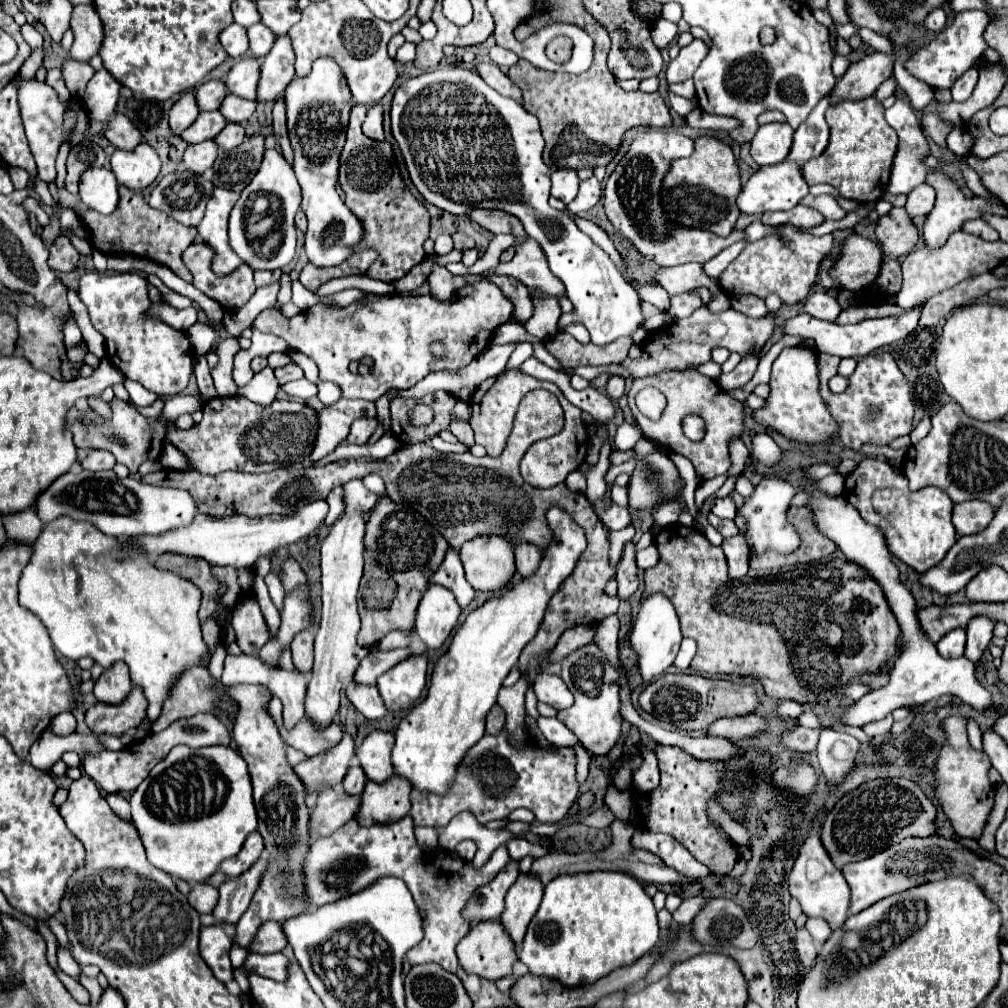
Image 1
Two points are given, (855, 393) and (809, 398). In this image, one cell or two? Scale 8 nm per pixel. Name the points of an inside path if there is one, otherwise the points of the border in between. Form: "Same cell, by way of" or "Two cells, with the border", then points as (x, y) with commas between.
Two cells, with the border (817, 353), (819, 393), (822, 400), (824, 400), (824, 404), (827, 405), (828, 412), (839, 424), (837, 438)

